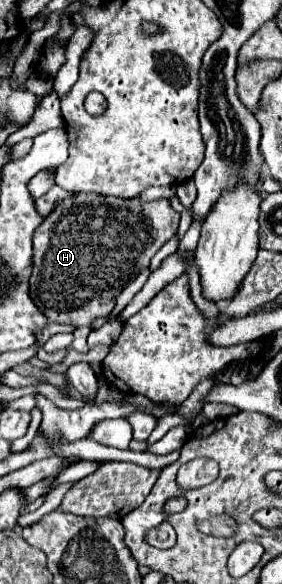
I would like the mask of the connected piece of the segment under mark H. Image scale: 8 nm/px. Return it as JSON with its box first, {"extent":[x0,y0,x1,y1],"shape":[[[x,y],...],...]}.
{"extent":[30,192,180,346],"shape":[[[76,192],[70,198],[58,200],[54,210],[34,232],[34,266],[30,276],[30,294],[40,312],[48,320],[52,320],[44,328],[40,328],[40,332],[36,332],[36,342],[44,346],[48,338],[58,332],[74,332],[76,326],[90,326],[96,318],[108,316],[116,306],[118,294],[142,270],[148,268],[150,258],[176,234],[178,222],[180,214],[170,206],[170,200],[166,198],[142,202],[138,198],[126,200],[118,196],[102,196],[96,192]]]}

